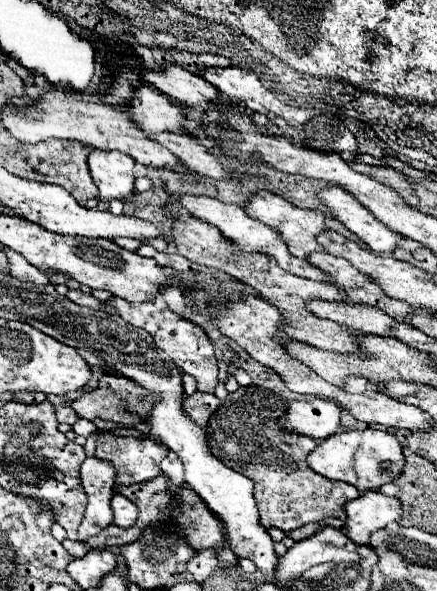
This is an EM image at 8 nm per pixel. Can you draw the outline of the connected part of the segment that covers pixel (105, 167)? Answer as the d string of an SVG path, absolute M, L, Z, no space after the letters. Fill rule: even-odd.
M92 150L88 154L90 174L100 190L100 200L128 198L134 192L134 160L122 152L102 152Z

